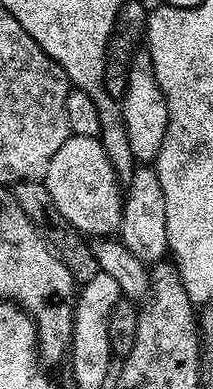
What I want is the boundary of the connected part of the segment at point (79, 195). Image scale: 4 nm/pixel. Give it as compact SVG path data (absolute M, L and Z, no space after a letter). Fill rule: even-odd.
M72 135L60 143L60 151L52 155L44 180L48 195L52 195L52 203L56 203L56 211L60 211L60 215L64 215L64 219L68 219L79 233L90 239L117 234L118 225L122 222L124 189L97 137Z

